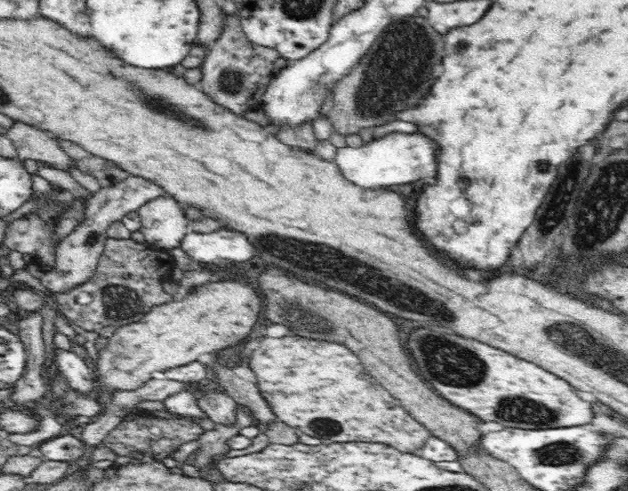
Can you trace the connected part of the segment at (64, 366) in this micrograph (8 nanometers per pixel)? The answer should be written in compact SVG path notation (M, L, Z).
M55 349L54 363L58 371L67 379L67 385L78 393L89 393L93 389L91 369L85 360L72 350Z

